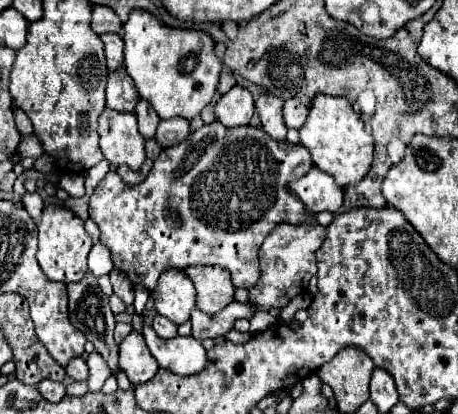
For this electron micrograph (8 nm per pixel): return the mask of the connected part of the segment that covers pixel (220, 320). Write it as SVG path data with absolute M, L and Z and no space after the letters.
M231 302L229 306L225 306L225 310L221 310L221 314L213 314L213 316L195 308L191 312L191 324L193 324L191 336L197 340L225 336L225 332L229 332L233 328L233 322L237 318L251 319L256 312L255 306L241 304L241 302Z

